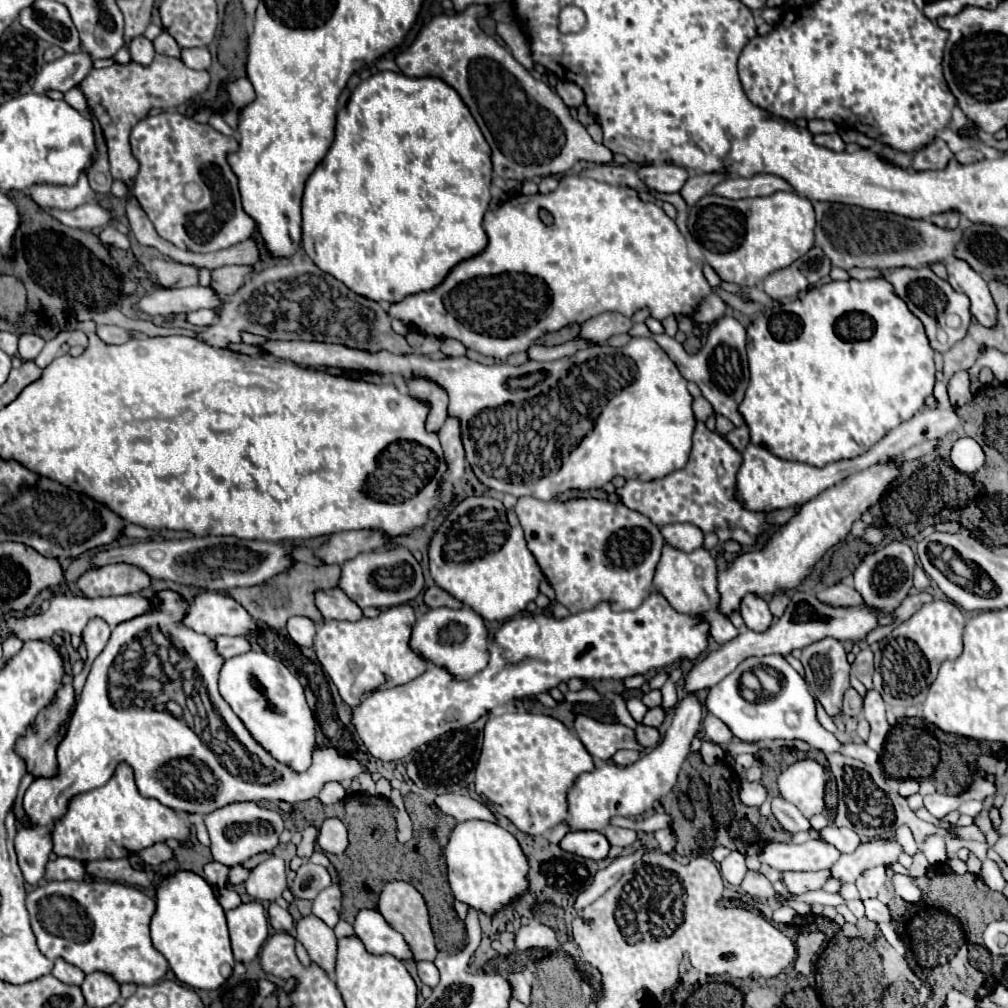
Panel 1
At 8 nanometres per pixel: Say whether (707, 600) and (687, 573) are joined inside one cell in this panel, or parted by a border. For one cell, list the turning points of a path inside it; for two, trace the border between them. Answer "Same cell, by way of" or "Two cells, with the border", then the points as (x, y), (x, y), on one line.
Same cell, by way of (706, 600)

